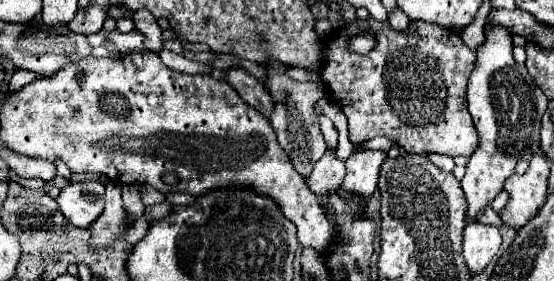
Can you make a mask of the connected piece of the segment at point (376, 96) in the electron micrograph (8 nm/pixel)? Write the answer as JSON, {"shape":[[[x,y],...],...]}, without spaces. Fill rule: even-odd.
{"shape":[[[372,17],[368,21],[356,21],[352,27],[370,27],[376,47],[366,53],[354,53],[348,49],[348,27],[342,27],[340,33],[326,43],[324,47],[324,67],[322,79],[332,91],[332,97],[348,117],[350,141],[362,143],[376,135],[392,139],[396,145],[408,153],[442,153],[450,157],[470,157],[476,151],[478,135],[472,123],[472,115],[466,109],[466,85],[476,63],[476,53],[470,51],[458,33],[444,31],[444,27],[412,21],[406,33],[394,31],[390,25],[382,25]]]}

